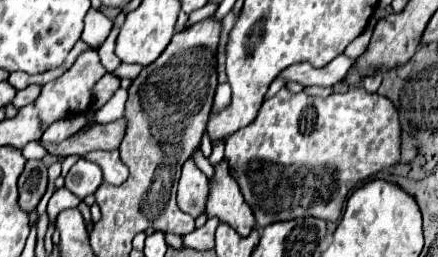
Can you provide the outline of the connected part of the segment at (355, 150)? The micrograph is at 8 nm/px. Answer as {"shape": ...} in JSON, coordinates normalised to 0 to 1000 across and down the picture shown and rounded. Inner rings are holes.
{"shape":[[[644,339],[626,377],[607,385],[598,401],[598,424],[589,440],[589,455],[575,471],[575,486],[566,486],[562,502],[548,502],[539,510],[530,533],[516,541],[516,580],[511,580],[511,619],[521,626],[521,658],[530,673],[530,689],[543,704],[548,720],[548,743],[562,774],[562,790],[575,805],[580,821],[580,844],[584,844],[584,868],[594,891],[603,891],[607,875],[616,868],[635,868],[635,860],[662,860],[662,852],[676,852],[676,844],[726,844],[735,860],[772,860],[776,852],[776,821],[781,821],[781,798],[785,782],[795,774],[795,759],[813,735],[817,712],[836,704],[840,689],[868,673],[877,650],[890,650],[890,642],[904,642],[909,619],[913,619],[913,556],[909,541],[913,533],[913,471],[909,471],[909,440],[900,424],[900,409],[863,370],[863,362],[840,362],[831,339],[808,339],[790,362],[758,362],[753,377],[708,377],[699,370],[694,354],[689,362],[662,362],[653,339]]]}

